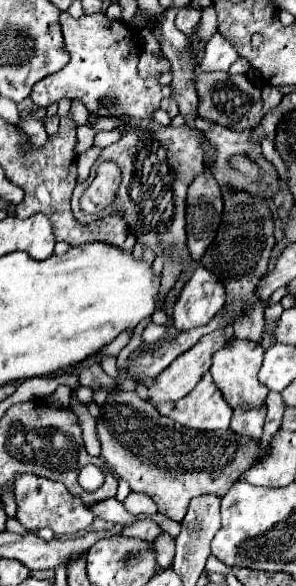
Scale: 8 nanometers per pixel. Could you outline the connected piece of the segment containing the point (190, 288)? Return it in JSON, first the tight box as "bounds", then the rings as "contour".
{"bounds":[175,268,225,330],"contour":[[[197,268],[175,304],[175,328],[191,330],[207,324],[225,306],[225,286],[207,268]]]}

